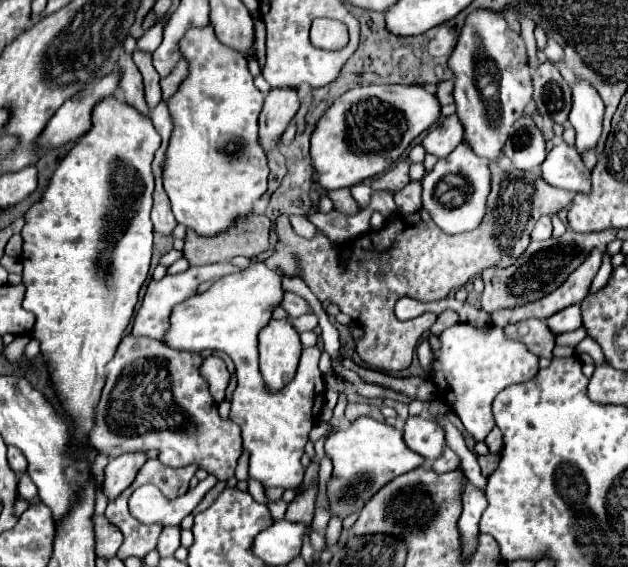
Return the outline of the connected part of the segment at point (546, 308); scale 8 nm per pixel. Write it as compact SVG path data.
M594 248L588 254L588 258L568 276L568 280L560 288L556 288L552 294L544 296L538 302L530 302L528 306L522 306L516 310L498 310L496 314L492 314L494 326L504 328L508 324L522 322L528 318L546 320L552 314L556 314L558 310L572 306L572 304L578 304L584 298L584 294L588 294L590 284L600 268L600 262L602 262L602 252L598 248Z

